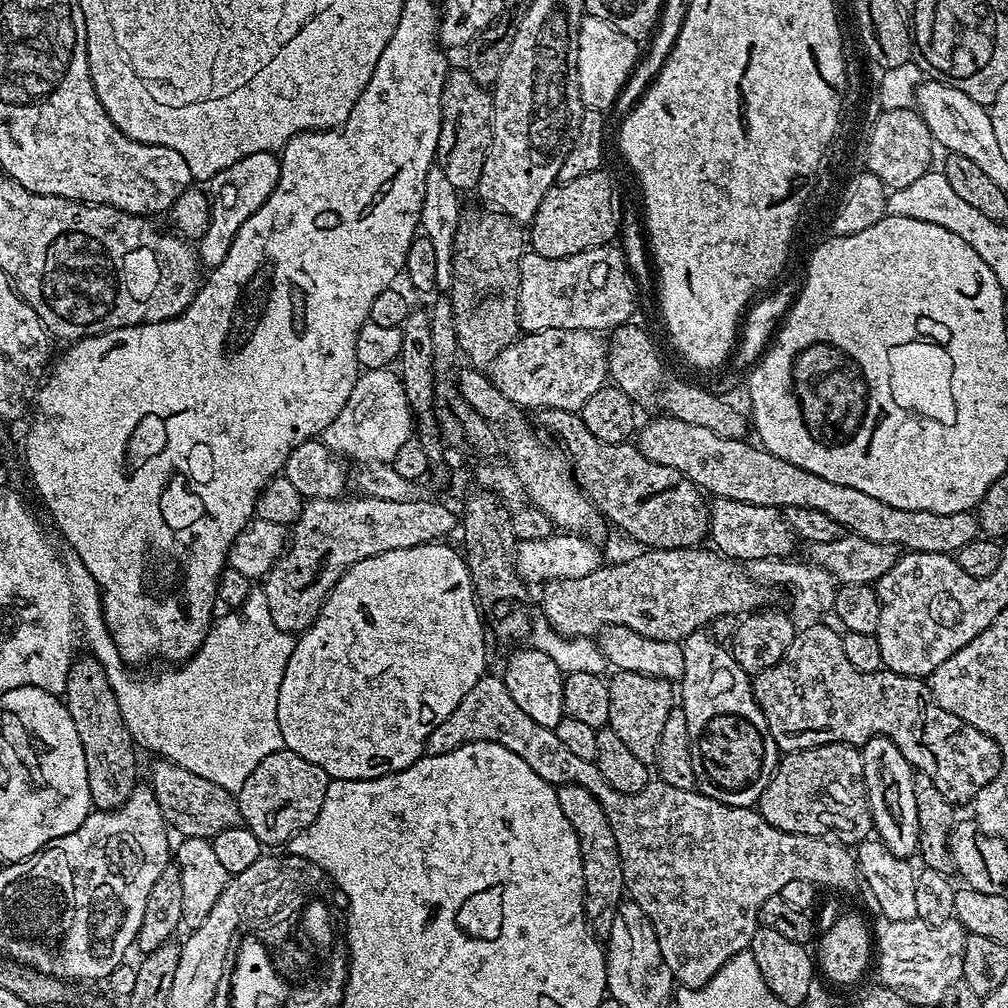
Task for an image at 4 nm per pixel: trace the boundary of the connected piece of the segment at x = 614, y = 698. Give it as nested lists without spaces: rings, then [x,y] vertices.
[[[623,670],[615,673],[616,677],[608,680],[610,690],[610,718],[607,727],[622,738],[622,742],[642,762],[651,765],[656,758],[656,751],[662,742],[662,729],[666,726],[666,718],[670,718],[670,710],[674,707],[674,688],[667,680],[659,680],[657,676],[643,676],[637,672]]]

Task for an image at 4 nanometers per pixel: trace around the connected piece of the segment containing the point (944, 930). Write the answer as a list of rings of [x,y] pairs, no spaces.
[[[955,918],[931,924],[921,920],[889,920],[878,932],[878,955],[875,967],[880,967],[879,983],[898,988],[916,1004],[939,1005],[940,1000],[964,975],[962,958],[966,954],[968,933]]]

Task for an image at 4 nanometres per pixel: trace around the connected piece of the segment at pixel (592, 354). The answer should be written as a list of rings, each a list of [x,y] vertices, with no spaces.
[[[542,330],[525,333],[502,350],[490,365],[490,379],[510,400],[523,410],[566,410],[579,413],[580,408],[599,388],[605,385],[608,375],[608,352],[605,341],[595,332],[586,330]]]

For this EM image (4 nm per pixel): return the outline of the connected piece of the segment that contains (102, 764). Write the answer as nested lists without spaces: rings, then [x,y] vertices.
[[[91,655],[77,659],[68,671],[68,681],[62,693],[62,699],[70,710],[70,718],[74,718],[74,726],[78,730],[78,738],[82,741],[82,754],[86,754],[86,782],[90,782],[90,798],[93,809],[109,812],[120,808],[130,798],[130,794],[138,787],[136,780],[136,752],[138,745],[133,740],[126,722],[122,722],[122,710],[118,710],[118,698],[108,681],[108,675],[102,665]]]

